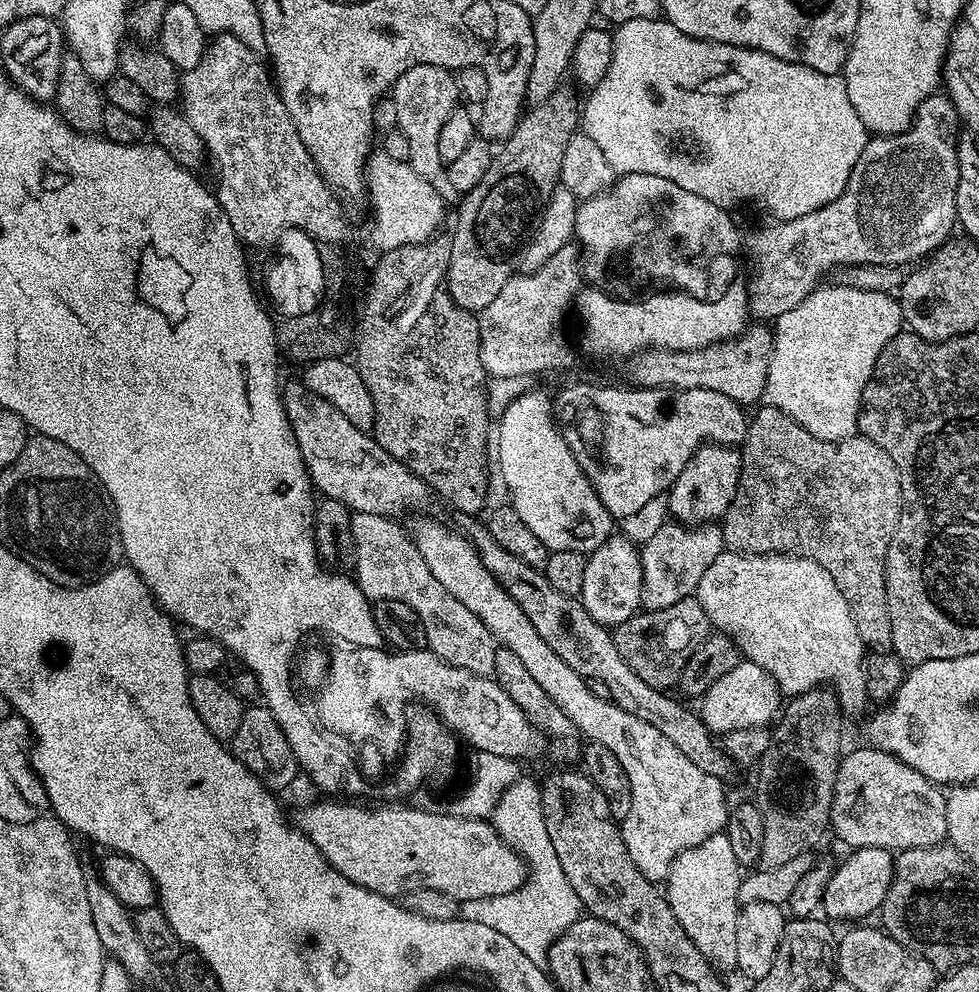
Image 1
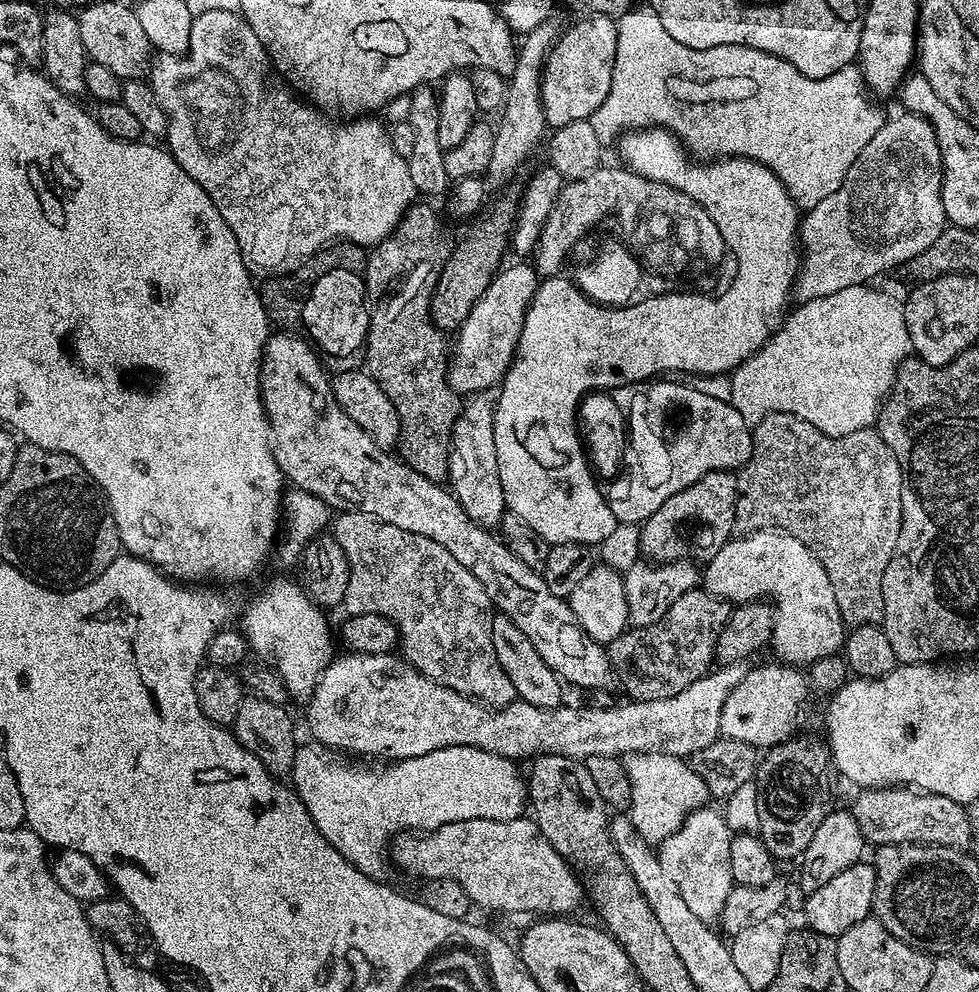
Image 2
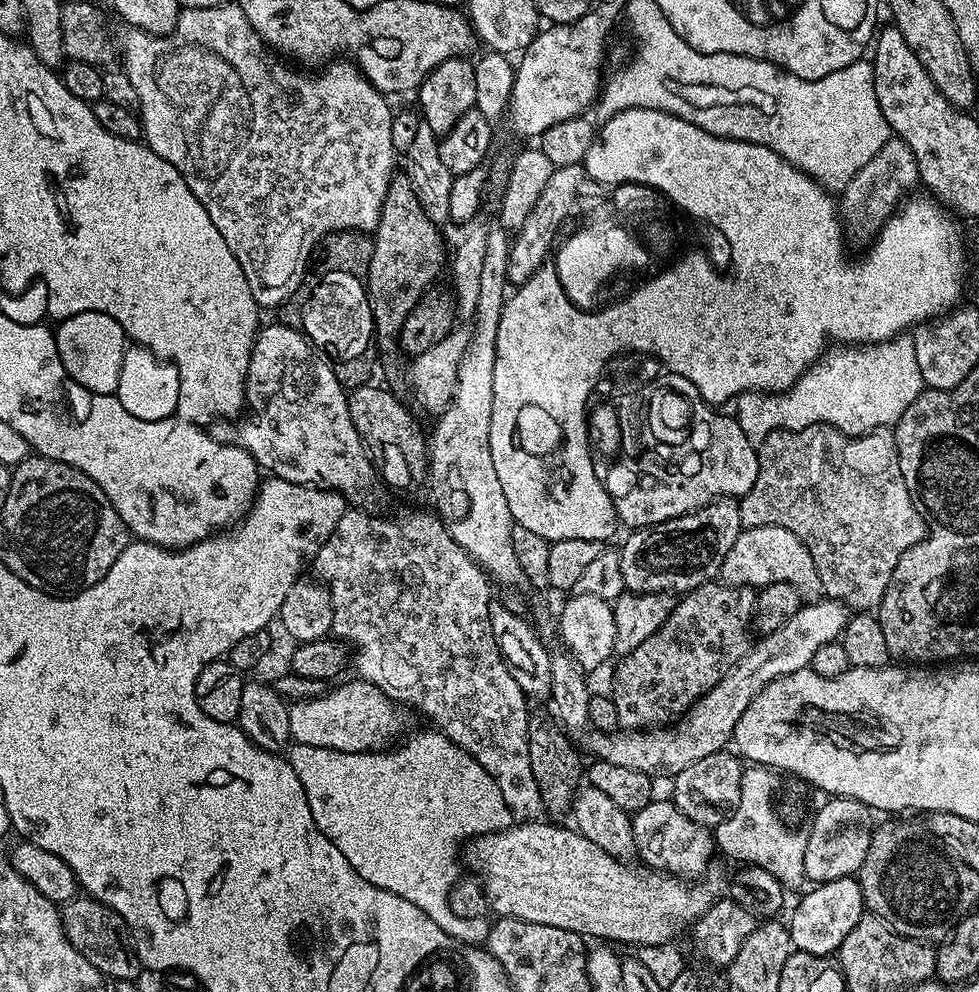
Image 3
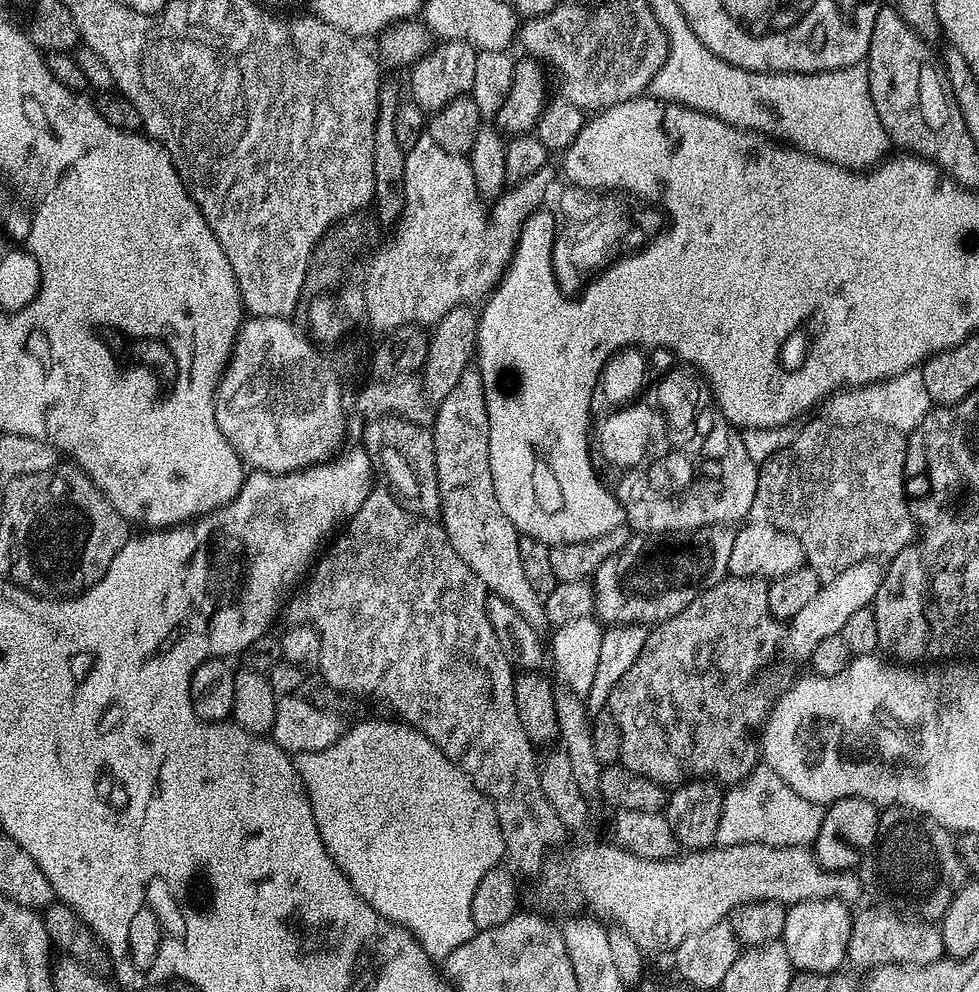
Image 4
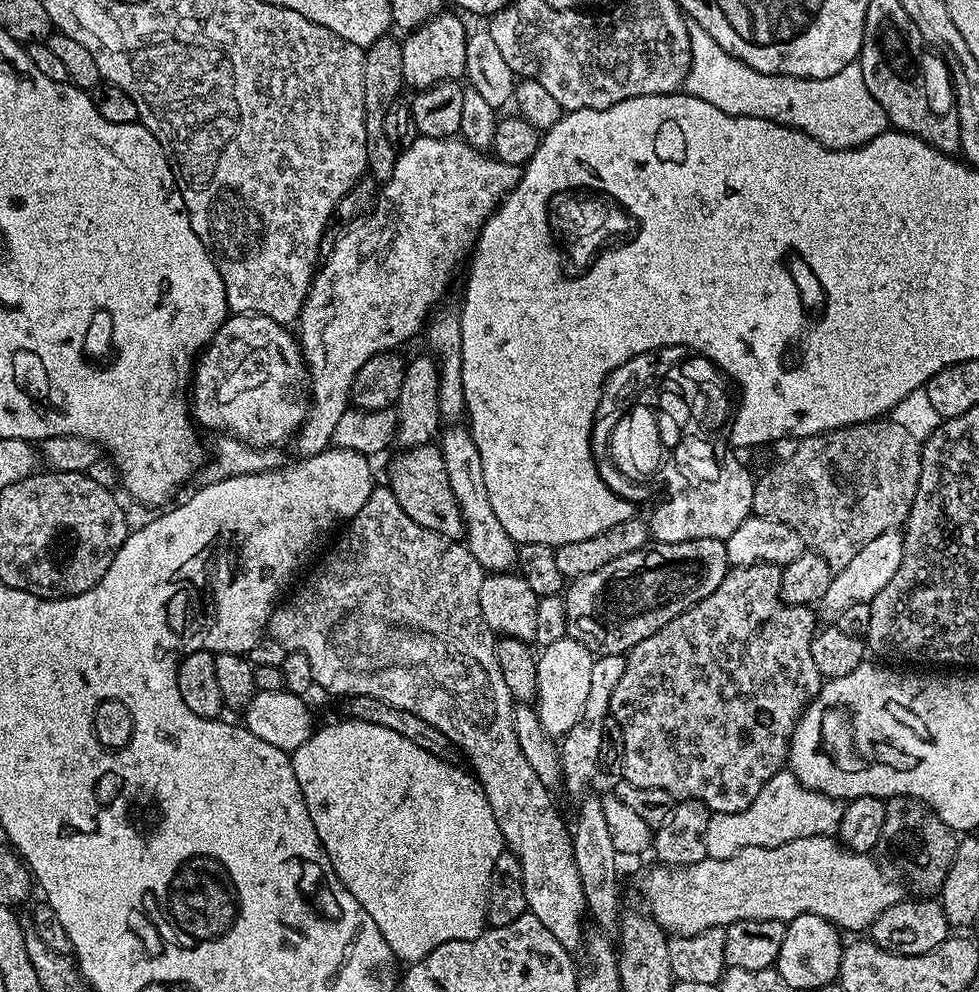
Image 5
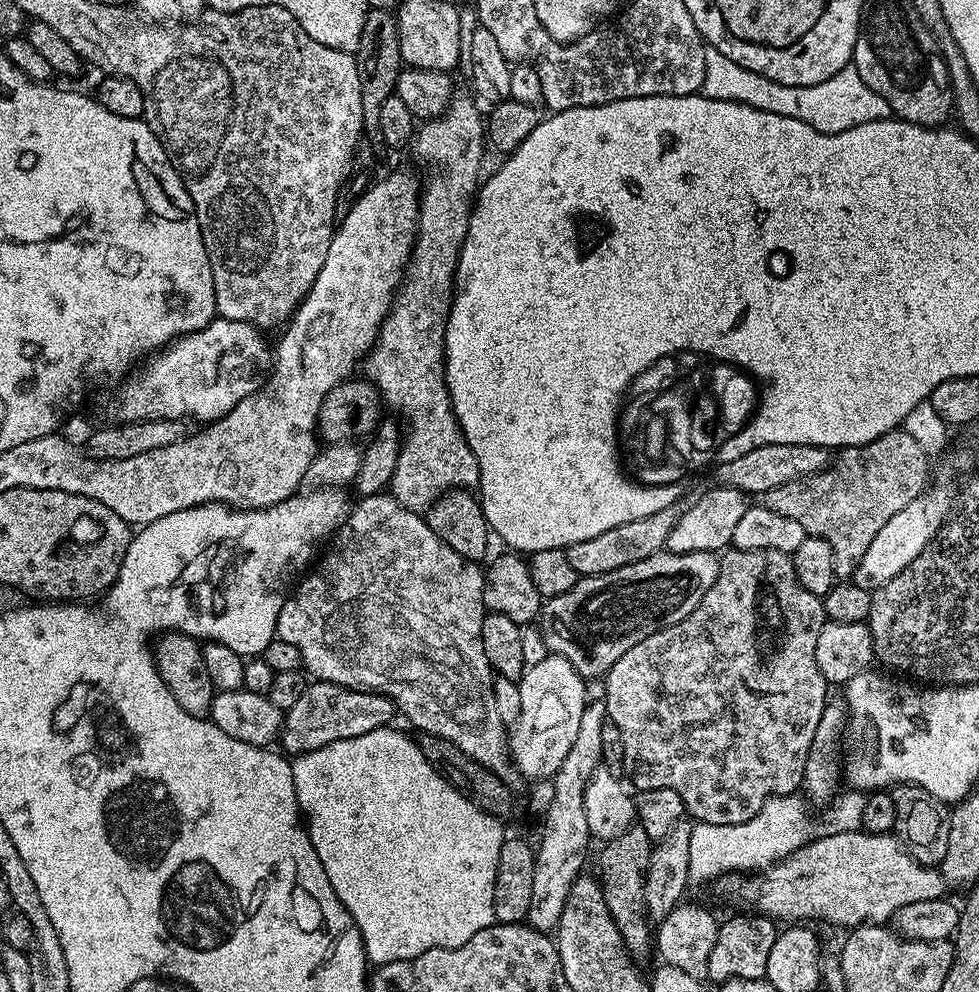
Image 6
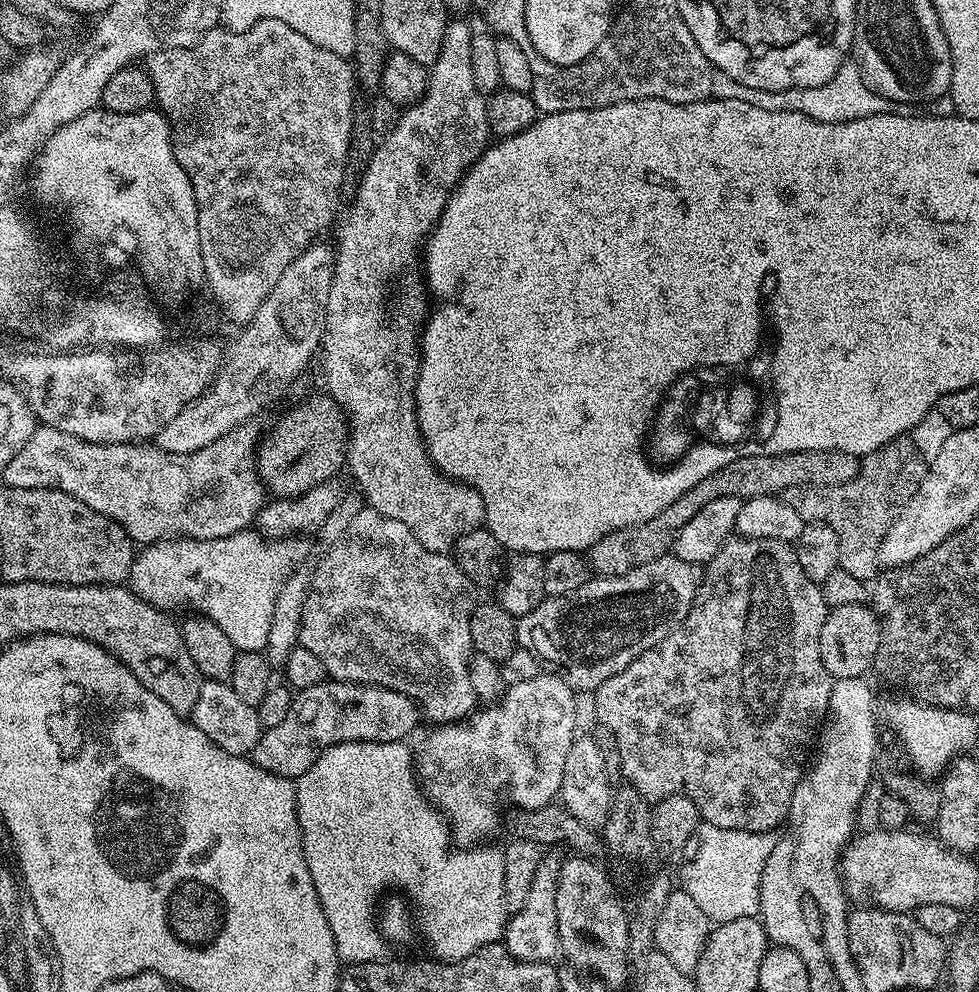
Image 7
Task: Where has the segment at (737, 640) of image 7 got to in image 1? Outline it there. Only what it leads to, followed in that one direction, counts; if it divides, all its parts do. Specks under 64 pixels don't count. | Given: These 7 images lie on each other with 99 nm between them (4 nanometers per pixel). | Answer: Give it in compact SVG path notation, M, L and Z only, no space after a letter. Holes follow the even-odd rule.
M694 598L674 602L674 606L666 606L666 610L653 612L641 610L626 622L615 625L612 637L614 646L618 646L618 654L646 682L646 686L654 686L661 690L668 690L679 685L680 675L690 662L690 654L698 650L698 646L710 635L710 625L706 610Z

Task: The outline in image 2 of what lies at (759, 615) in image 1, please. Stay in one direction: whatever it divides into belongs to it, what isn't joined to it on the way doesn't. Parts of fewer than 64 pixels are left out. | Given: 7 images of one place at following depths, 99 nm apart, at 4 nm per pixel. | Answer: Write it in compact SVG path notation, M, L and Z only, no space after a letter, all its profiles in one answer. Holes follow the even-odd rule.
M765 528L762 532L750 532L737 535L728 541L714 558L707 561L702 568L702 584L711 596L728 601L729 605L749 604L752 600L767 598L776 610L776 621L772 631L771 647L781 661L788 666L810 666L818 658L835 656L844 647L846 625L840 616L838 598L834 598L834 586L830 586L830 578L818 562L818 558L798 538L789 532L775 528Z

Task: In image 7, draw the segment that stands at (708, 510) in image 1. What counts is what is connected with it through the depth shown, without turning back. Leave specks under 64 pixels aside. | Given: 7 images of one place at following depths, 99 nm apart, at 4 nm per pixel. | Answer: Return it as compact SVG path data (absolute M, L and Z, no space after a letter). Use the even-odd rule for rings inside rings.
M669 554L658 558L654 562L650 562L646 566L638 566L638 570L630 570L630 574L618 574L617 576L598 576L593 575L582 586L578 586L578 590L574 590L565 596L548 596L540 603L536 609L530 614L519 617L516 622L516 642L517 645L526 650L530 650L545 665L548 664L549 669L555 670L558 675L564 679L568 685L572 687L573 693L580 692L595 693L598 686L602 686L602 682L606 682L606 678L614 678L614 674L618 674L622 670L626 670L626 666L630 666L630 662L634 662L634 658L638 658L638 654L642 654L646 650L650 650L658 642L662 642L662 638L669 636L676 627L683 622L686 614L690 610L690 606L694 602L696 592L700 589L700 577L702 568L699 564L691 564L690 562L682 562L682 558L678 558L675 554Z

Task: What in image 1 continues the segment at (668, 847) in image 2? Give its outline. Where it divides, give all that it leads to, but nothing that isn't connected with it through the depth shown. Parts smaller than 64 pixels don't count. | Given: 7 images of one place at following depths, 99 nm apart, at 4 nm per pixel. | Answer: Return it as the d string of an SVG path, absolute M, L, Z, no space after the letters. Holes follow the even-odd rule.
M724 832L684 849L668 871L666 895L682 930L686 930L690 942L694 942L694 946L698 946L698 950L719 969L733 969L737 962L741 905L738 890L743 877L742 866Z

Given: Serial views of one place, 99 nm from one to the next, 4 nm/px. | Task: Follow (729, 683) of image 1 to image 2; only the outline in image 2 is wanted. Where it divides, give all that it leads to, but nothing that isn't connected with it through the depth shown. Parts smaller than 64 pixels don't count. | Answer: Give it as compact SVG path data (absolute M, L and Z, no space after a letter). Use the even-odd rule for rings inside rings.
M775 663L749 667L742 682L734 686L726 698L726 706L722 706L720 730L724 736L746 742L758 750L767 750L797 735L799 728L796 727L800 724L804 703L810 697L810 685L799 667Z

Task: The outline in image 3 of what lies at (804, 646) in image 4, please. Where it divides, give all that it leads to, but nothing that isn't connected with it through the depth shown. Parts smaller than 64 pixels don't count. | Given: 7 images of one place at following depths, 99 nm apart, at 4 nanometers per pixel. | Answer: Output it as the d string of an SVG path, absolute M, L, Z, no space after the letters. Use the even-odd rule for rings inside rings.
M821 598L805 603L798 614L786 622L786 626L774 630L769 636L760 636L748 653L706 695L693 702L679 720L667 726L643 730L589 731L584 740L589 757L614 762L630 770L642 770L642 774L653 778L674 778L686 770L686 766L694 766L694 762L699 762L701 758L710 758L710 754L725 751L732 744L738 718L746 706L754 702L756 695L770 682L809 667L818 646L841 639L849 615L849 609L838 600Z

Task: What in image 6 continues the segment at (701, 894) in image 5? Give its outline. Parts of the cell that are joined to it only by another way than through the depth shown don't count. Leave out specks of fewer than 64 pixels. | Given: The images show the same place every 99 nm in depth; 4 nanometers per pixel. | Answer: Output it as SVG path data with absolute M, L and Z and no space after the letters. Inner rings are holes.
M863 830L818 837L794 850L784 860L775 861L759 874L732 874L724 882L725 894L734 903L741 904L744 907L741 909L751 910L776 922L825 920L828 924L841 924L844 930L858 928L862 924L884 924L909 902L941 898L946 891L944 877L939 871L920 864L895 835L879 836Z

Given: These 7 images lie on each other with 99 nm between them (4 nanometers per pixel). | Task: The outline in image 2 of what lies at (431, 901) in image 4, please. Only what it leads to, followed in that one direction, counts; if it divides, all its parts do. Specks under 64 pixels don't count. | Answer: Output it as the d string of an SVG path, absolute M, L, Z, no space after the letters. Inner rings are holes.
M315 742L301 743L294 754L294 766L290 773L291 787L300 795L300 800L306 806L310 818L314 818L314 826L338 850L355 868L362 874L383 877L384 867L389 867L390 852L389 848L393 839L401 834L427 834L436 828L446 826L450 822L462 822L470 818L490 818L491 820L519 820L525 815L526 805L528 804L528 785L522 772L519 772L517 765L513 761L507 760L504 756L499 756L493 752L487 752L474 746L446 746L442 750L430 750L430 754L422 754L418 758L406 758L395 762L385 763L385 768L363 768L360 764L351 764L351 759L341 758L333 749L326 748L322 744Z

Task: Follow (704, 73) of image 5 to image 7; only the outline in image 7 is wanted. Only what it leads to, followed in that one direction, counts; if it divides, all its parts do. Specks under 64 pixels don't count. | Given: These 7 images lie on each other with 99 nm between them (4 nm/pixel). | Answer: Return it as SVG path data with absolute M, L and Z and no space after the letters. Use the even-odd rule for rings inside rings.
M854 62L844 63L838 70L838 74L834 74L830 82L822 82L822 86L791 88L777 92L754 90L750 86L742 86L742 82L734 82L734 78L716 74L712 78L712 96L717 100L750 102L750 106L762 106L762 110L771 112L801 112L806 114L806 118L831 124L854 122L858 118L870 118L879 112L888 111L891 116L899 116L902 112L902 106L898 102L882 98L877 92L870 90L870 86L866 86L860 68Z

